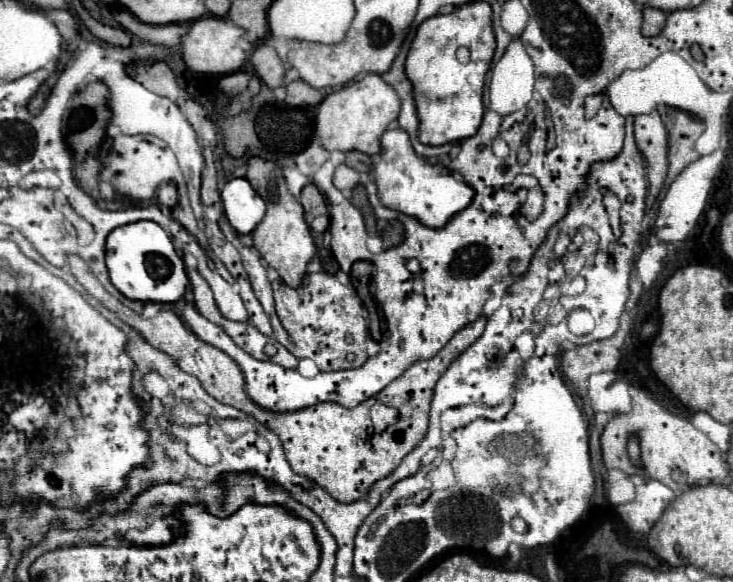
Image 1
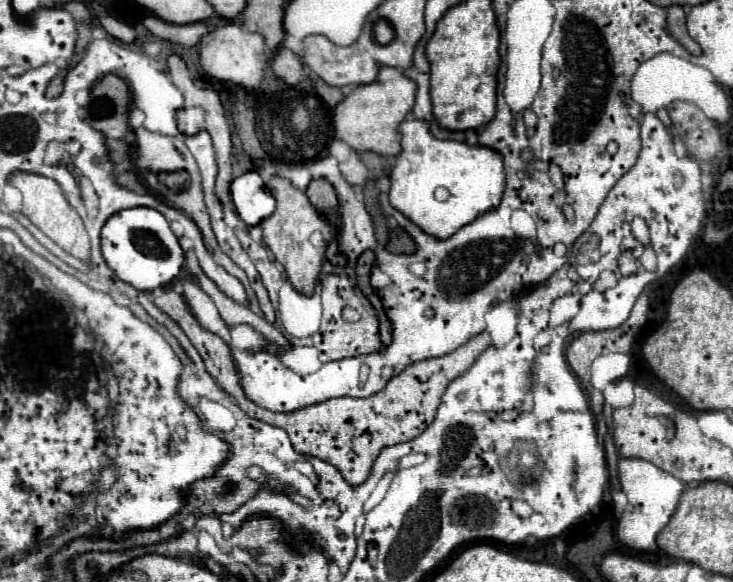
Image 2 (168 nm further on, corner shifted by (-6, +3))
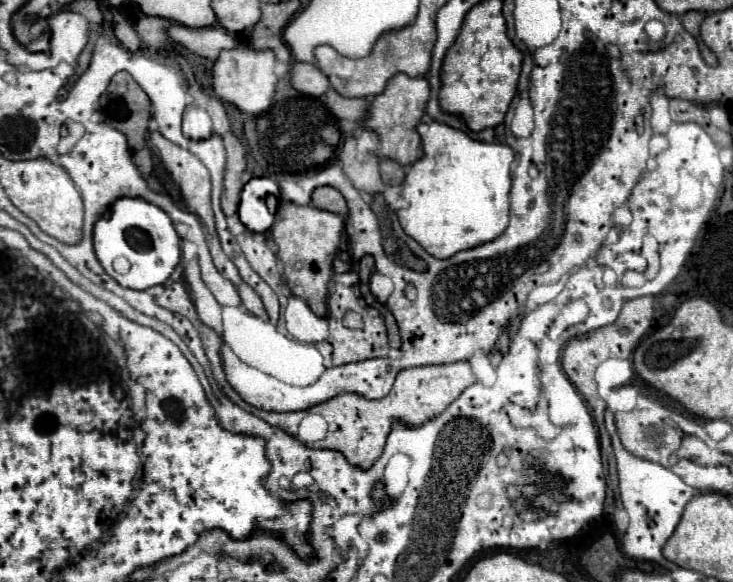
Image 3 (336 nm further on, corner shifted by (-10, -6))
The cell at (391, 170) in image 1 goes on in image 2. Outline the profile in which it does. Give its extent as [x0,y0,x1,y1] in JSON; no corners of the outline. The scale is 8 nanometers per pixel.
[390,120,506,240]

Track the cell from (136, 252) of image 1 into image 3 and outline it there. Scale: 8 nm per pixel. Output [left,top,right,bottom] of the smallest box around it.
[94,199,180,291]

